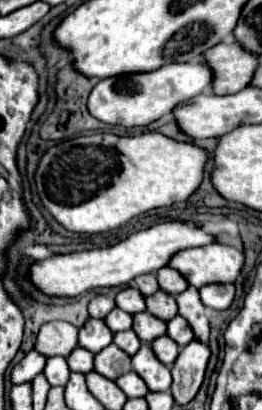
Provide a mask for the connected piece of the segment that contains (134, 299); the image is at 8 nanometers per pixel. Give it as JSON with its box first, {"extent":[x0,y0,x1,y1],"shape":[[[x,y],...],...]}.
{"extent":[116,287,146,313],"shape":[[[126,287],[126,289],[122,289],[118,295],[116,295],[116,305],[120,307],[120,309],[124,309],[124,311],[128,311],[128,313],[140,313],[140,311],[144,311],[146,309],[146,303],[144,303],[144,295],[138,291],[138,289],[134,289],[134,287]]]}

